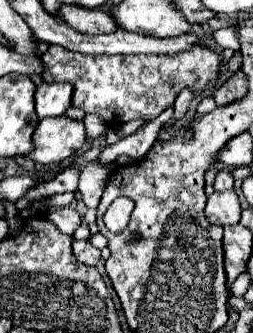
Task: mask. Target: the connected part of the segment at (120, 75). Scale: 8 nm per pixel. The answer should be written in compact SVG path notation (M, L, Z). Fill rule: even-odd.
M54 44L42 54L42 66L44 82L68 82L74 86L74 108L82 108L86 114L100 116L108 126L122 126L134 118L156 118L162 110L174 104L182 88L192 88L194 94L210 88L218 78L220 56L202 46L194 46L176 54L84 56Z

